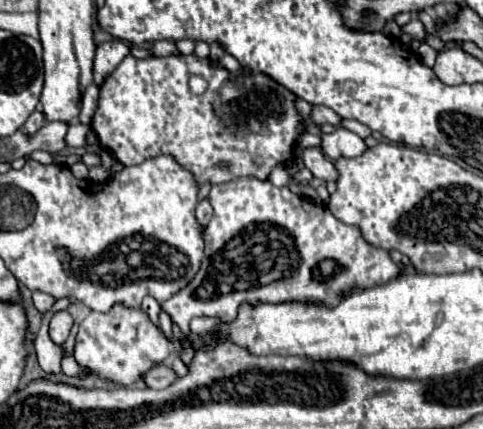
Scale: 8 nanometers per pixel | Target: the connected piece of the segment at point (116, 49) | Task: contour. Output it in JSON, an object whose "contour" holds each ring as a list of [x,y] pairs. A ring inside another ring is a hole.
{"contour":[[[109,40],[95,46],[95,58],[93,58],[93,82],[97,86],[103,84],[103,80],[119,66],[119,62],[129,54],[129,46],[121,40]]]}

